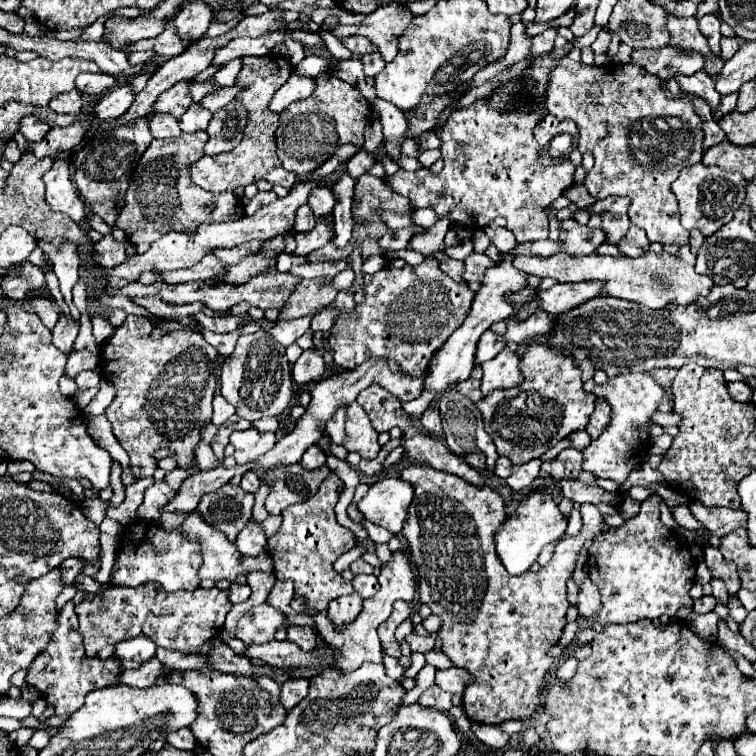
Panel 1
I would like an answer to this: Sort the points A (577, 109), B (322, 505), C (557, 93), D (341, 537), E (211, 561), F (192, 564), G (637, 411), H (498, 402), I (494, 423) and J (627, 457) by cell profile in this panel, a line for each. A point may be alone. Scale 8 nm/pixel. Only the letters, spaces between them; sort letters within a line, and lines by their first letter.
A C
B D
E
F
G J
H I

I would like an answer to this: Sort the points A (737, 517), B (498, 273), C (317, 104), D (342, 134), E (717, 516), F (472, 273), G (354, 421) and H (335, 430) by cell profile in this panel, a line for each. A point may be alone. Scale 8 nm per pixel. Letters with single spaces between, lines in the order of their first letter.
A E
B
C D
F
G
H

